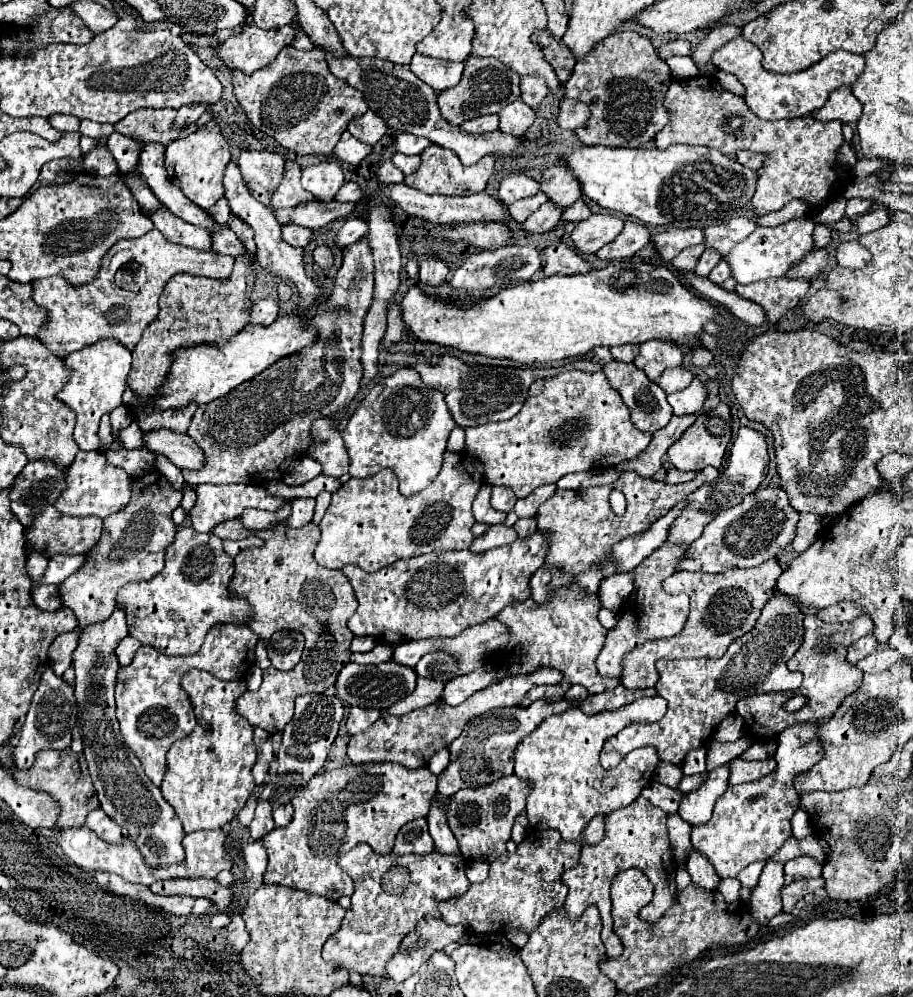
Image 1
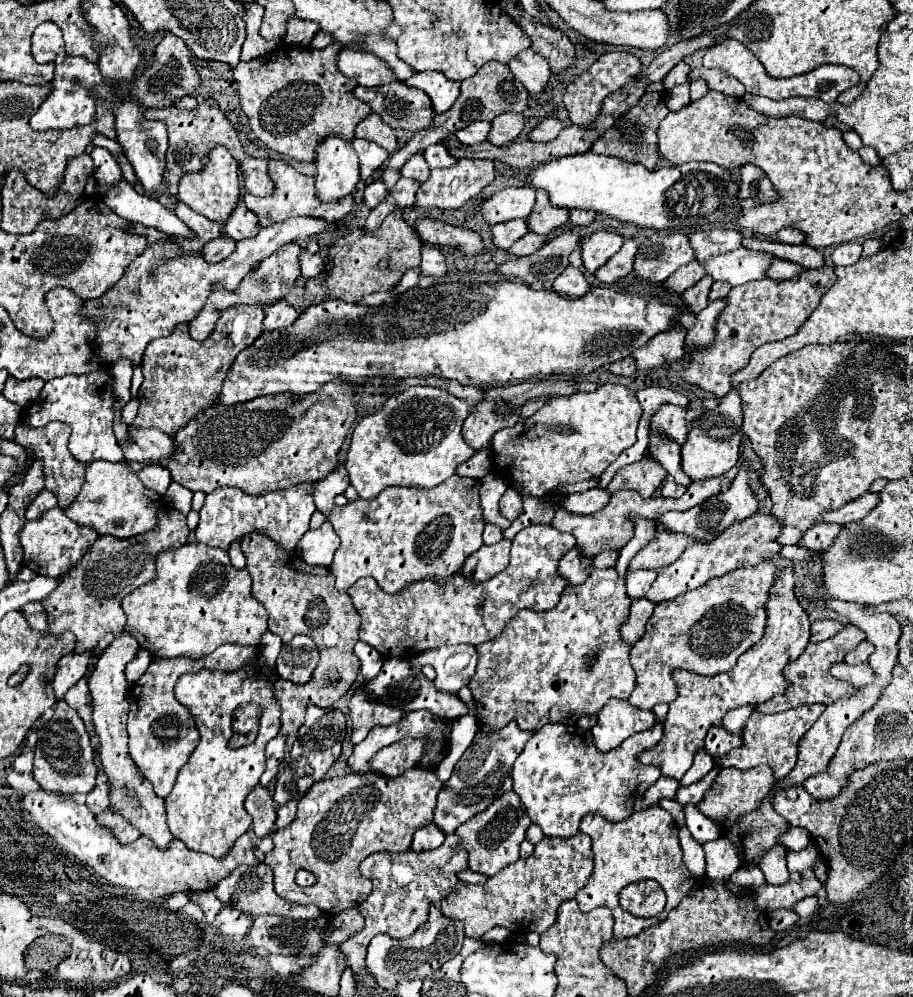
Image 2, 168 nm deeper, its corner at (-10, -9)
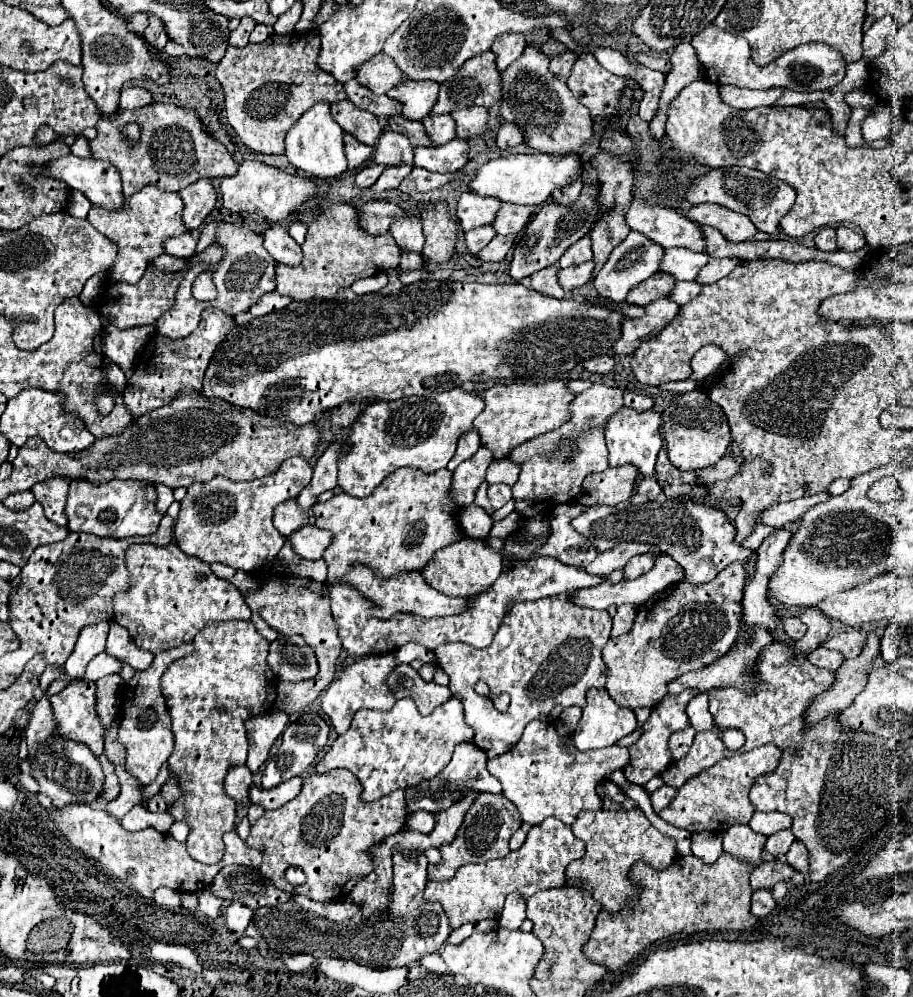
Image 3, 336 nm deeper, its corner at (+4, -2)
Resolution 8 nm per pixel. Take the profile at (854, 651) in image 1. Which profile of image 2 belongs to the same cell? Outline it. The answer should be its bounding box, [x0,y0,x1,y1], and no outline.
[844,641,874,665]

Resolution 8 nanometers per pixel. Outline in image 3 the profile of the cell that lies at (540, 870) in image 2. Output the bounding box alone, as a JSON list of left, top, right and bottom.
[424,818,585,930]

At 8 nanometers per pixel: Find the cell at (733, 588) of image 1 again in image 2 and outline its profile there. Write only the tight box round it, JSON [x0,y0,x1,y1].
[628,563,776,709]

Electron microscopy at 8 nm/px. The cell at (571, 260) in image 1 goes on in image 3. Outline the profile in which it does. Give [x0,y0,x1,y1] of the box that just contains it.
[532,266,564,298]

